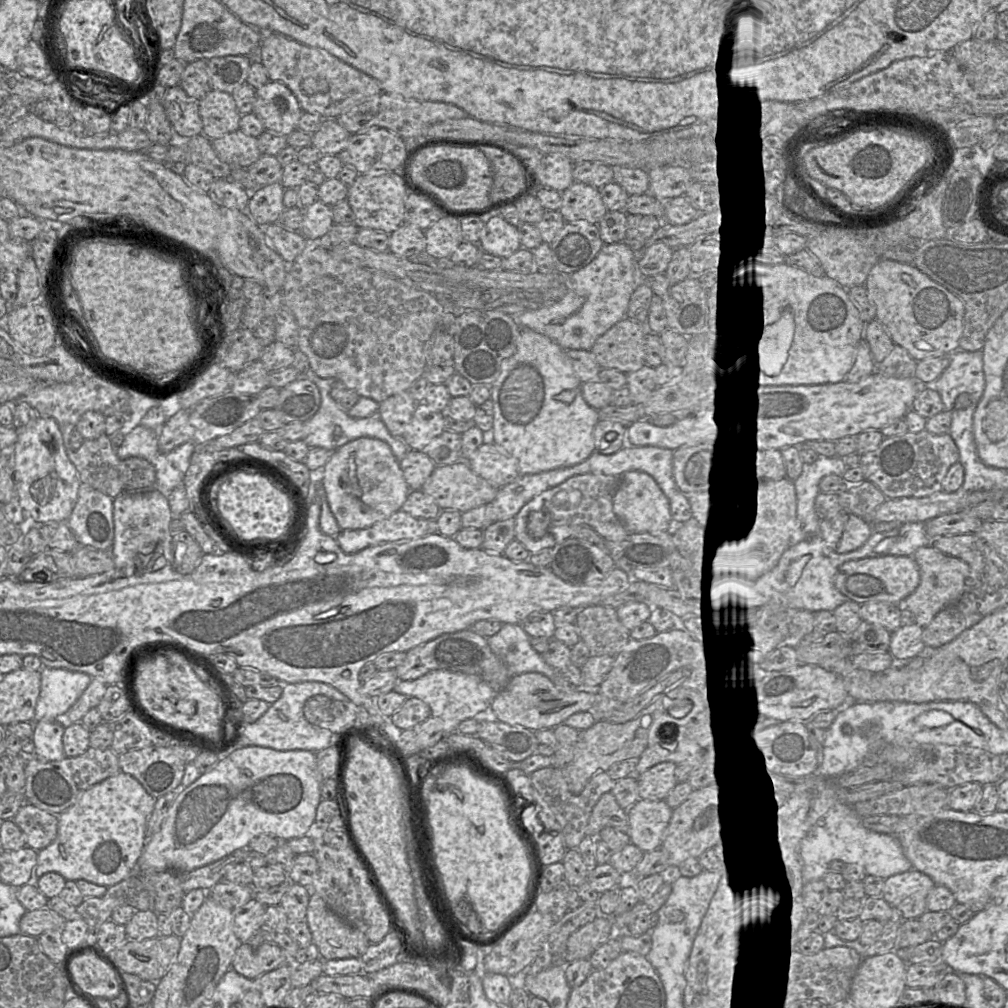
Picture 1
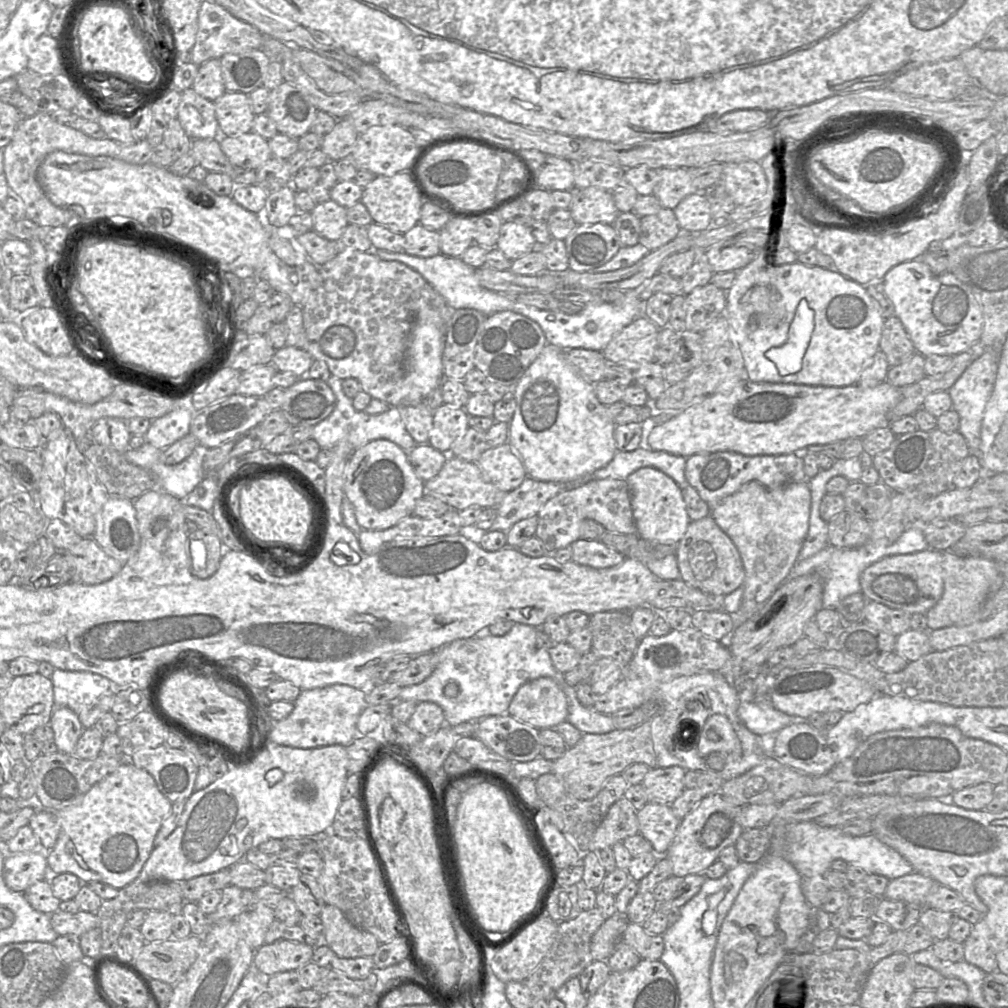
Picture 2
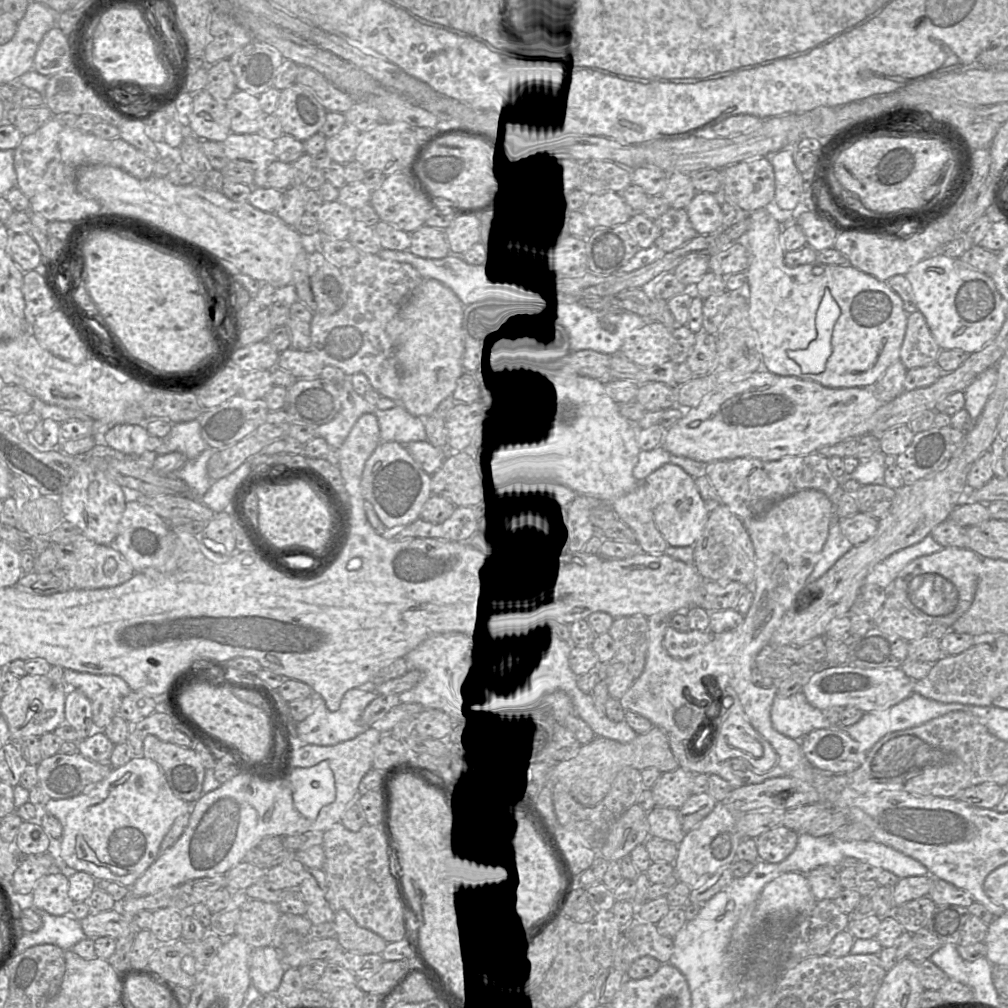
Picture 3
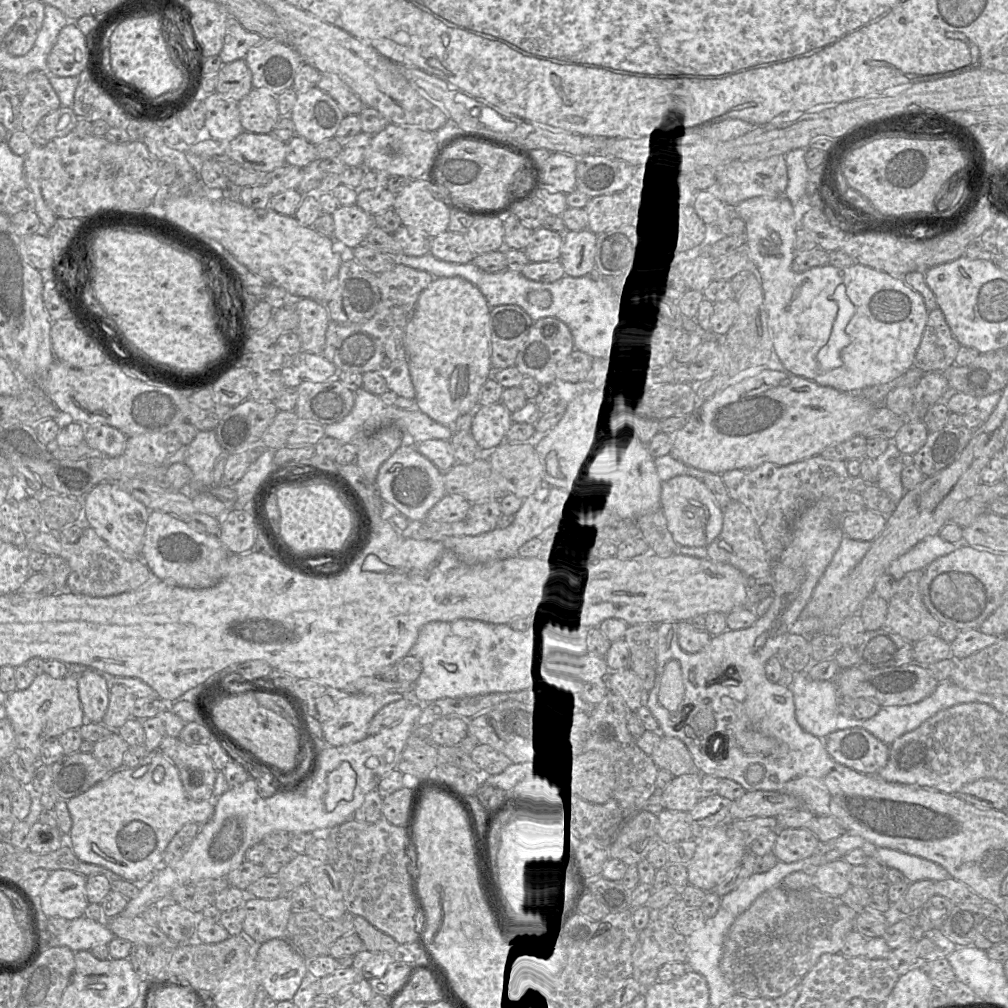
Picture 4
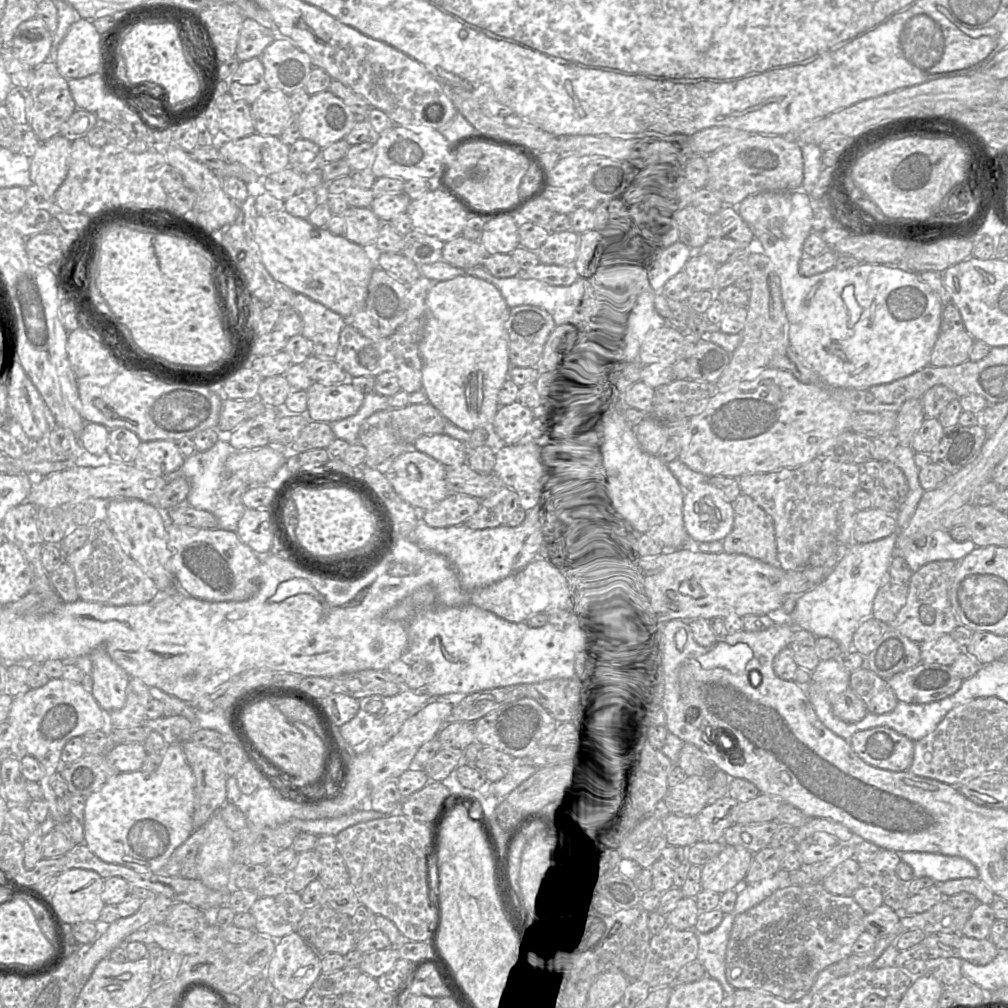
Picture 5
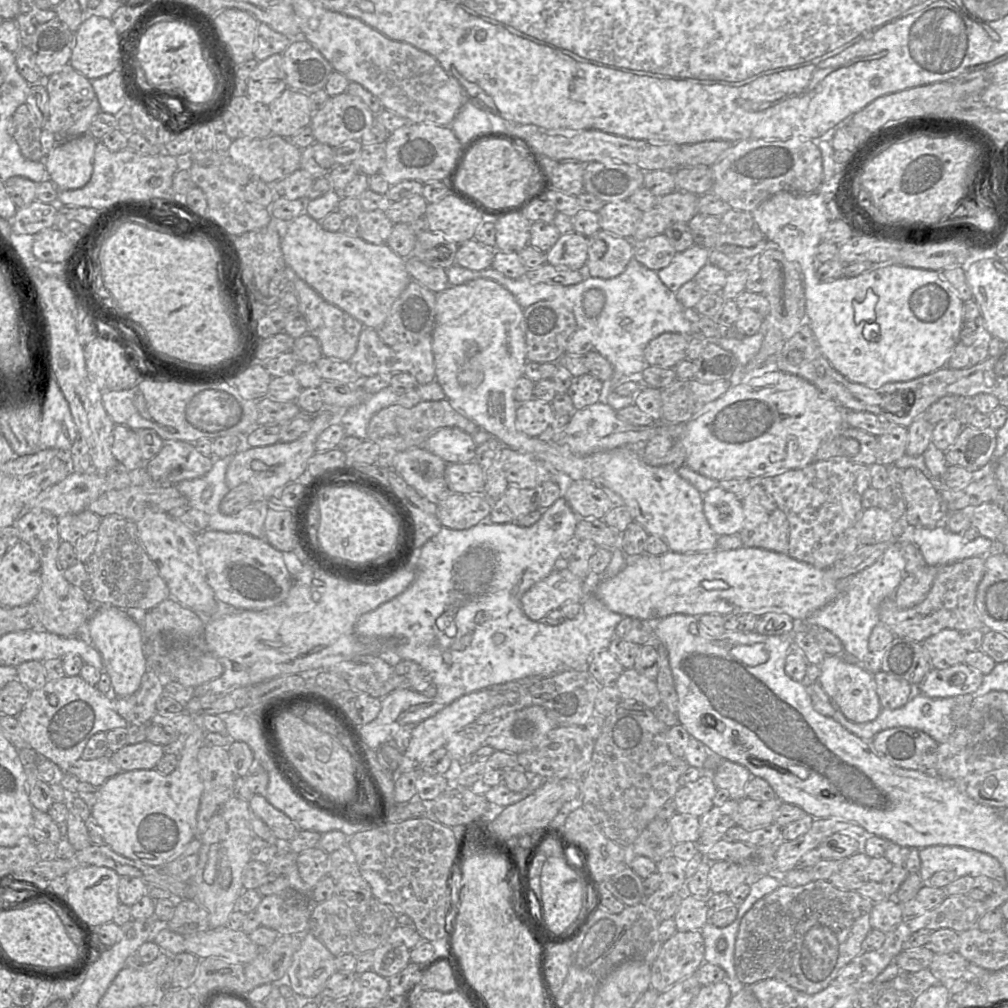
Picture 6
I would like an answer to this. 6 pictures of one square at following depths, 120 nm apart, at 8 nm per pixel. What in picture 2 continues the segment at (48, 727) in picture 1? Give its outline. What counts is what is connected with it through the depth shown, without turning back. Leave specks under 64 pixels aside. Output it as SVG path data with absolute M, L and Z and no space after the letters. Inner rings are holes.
M55 707L49 725L53 729L53 743L58 752L73 754L76 744L85 730L78 715L67 707Z

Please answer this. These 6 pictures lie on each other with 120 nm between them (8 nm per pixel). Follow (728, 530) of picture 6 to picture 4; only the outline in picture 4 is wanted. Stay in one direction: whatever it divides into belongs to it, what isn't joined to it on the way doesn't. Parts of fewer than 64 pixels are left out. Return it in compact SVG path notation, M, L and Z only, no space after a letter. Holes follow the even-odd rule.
M679 475L661 485L660 510L667 528L679 546L707 547L720 534L723 526L721 508L705 483L697 478Z

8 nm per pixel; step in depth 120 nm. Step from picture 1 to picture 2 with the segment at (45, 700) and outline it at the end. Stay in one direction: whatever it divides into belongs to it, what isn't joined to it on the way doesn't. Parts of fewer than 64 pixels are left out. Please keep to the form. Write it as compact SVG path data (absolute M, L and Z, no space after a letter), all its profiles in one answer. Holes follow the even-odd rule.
M55 669L50 679L53 683L55 707L67 707L77 715L83 711L83 721L81 724L85 729L92 728L101 716L111 711L115 695L121 690L109 679L89 672ZM101 696L103 696L102 699L99 701L98 705L93 708L92 705Z

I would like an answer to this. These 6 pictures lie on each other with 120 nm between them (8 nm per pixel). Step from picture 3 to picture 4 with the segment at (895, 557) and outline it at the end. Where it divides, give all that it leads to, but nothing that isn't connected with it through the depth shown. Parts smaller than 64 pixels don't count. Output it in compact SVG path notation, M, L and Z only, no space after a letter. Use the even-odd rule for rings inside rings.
M929 536L900 556L888 567L886 573L901 580L909 572L923 570L931 562L945 556L965 543L950 543L940 536Z

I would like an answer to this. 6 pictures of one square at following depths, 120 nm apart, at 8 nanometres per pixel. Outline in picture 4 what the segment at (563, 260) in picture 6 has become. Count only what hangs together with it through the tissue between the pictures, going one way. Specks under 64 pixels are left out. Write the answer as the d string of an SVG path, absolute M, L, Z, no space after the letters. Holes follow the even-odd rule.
M545 228L533 230L531 240L524 249L530 262L546 262L559 260L564 234L556 231L550 231Z

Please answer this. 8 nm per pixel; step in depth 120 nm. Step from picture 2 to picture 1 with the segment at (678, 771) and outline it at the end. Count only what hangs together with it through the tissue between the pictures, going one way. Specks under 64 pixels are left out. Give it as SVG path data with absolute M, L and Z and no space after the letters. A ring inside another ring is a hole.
M662 762L639 774L636 778L639 798L649 801L665 801L678 783L675 770L674 762Z

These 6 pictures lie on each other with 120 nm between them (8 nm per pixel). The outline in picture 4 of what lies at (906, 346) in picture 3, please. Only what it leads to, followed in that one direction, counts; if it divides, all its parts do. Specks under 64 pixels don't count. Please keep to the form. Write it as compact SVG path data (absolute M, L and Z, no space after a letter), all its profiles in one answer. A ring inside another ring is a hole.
M940 308L928 311L927 322L917 348L913 367L926 372L943 372L955 365L960 348Z

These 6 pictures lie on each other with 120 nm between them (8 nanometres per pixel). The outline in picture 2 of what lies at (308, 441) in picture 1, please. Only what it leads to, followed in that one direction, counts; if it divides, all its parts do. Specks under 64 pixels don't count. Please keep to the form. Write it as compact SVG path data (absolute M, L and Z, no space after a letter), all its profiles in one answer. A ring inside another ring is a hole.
M331 376L326 383L336 396L336 406L329 417L313 427L311 438L321 449L333 450L340 441L348 441L354 450L357 450L368 442L378 439L391 441L405 452L409 452L416 445L405 428L399 407L391 407L382 414L369 415L364 411L355 410L352 399L343 392L341 379Z

